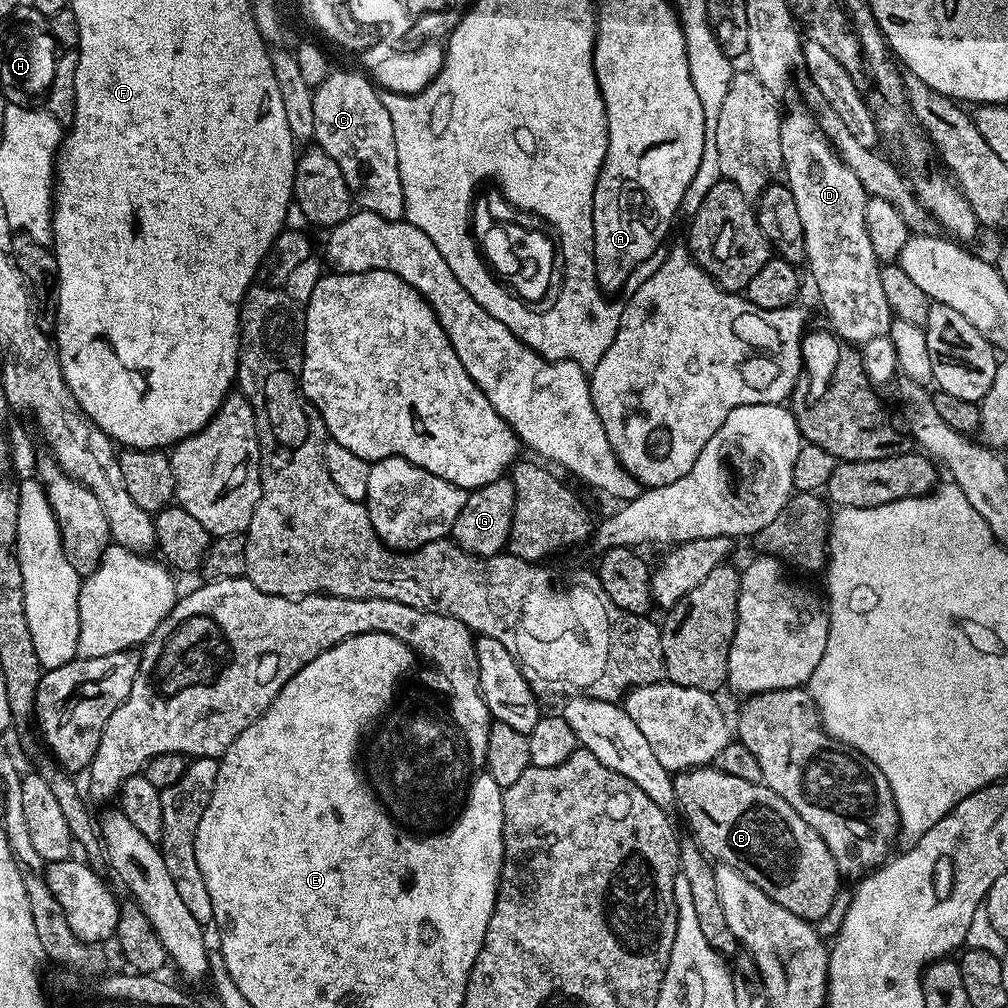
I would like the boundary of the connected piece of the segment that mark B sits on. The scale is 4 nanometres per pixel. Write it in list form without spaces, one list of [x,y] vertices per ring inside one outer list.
[[[714,766],[689,768],[675,773],[672,781],[679,811],[684,811],[684,820],[692,831],[691,839],[713,861],[738,870],[742,878],[754,882],[754,886],[758,886],[762,894],[774,898],[778,906],[786,906],[790,914],[798,914],[798,918],[809,922],[822,919],[838,902],[836,895],[840,892],[842,877],[834,854],[830,854],[826,842],[822,842],[818,833],[796,813],[794,806],[770,790],[767,784],[751,784],[742,778],[733,778]]]

